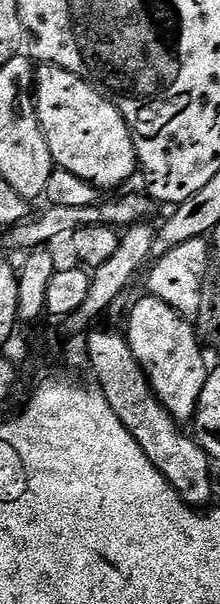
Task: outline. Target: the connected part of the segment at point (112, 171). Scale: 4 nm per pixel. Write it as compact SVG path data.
M40 65L35 84L35 107L56 167L68 170L98 188L119 186L136 177L139 157L127 121L106 94L60 66Z

